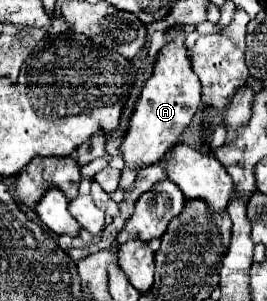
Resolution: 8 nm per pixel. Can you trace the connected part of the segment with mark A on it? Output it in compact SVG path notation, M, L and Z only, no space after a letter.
M182 25L170 27L166 35L168 35L168 41L158 51L152 77L146 81L142 89L136 111L130 119L130 129L118 147L126 167L130 169L136 169L136 167L142 169L158 163L158 159L162 159L178 143L180 133L190 125L194 113L200 109L200 103L202 103L200 99L202 83L198 75L192 71L190 53L188 53L188 47L184 45L186 33Z

